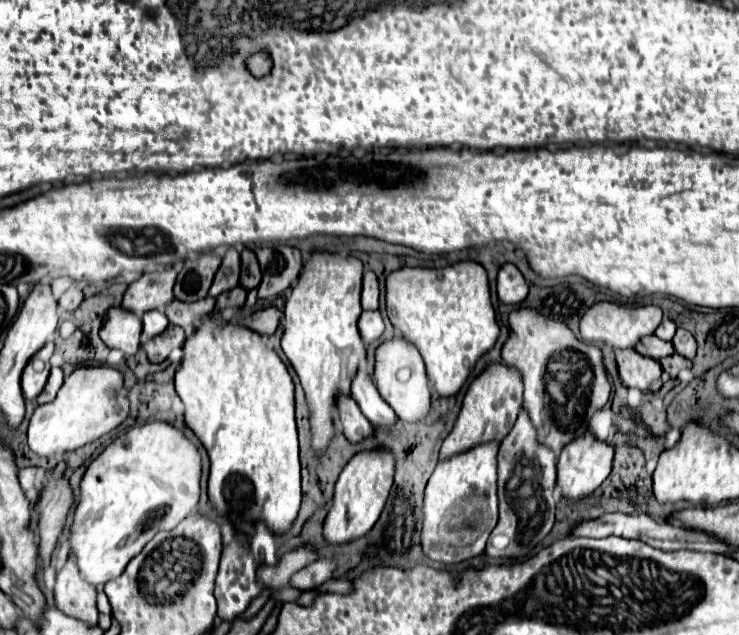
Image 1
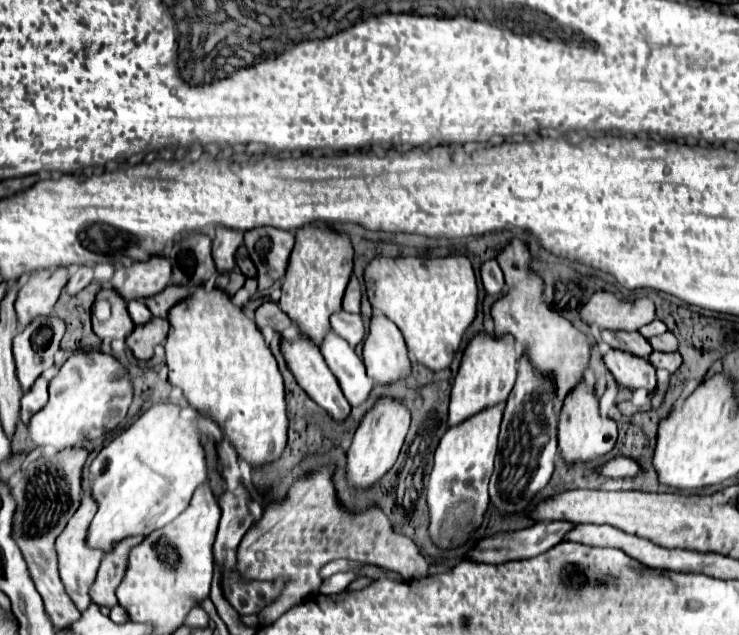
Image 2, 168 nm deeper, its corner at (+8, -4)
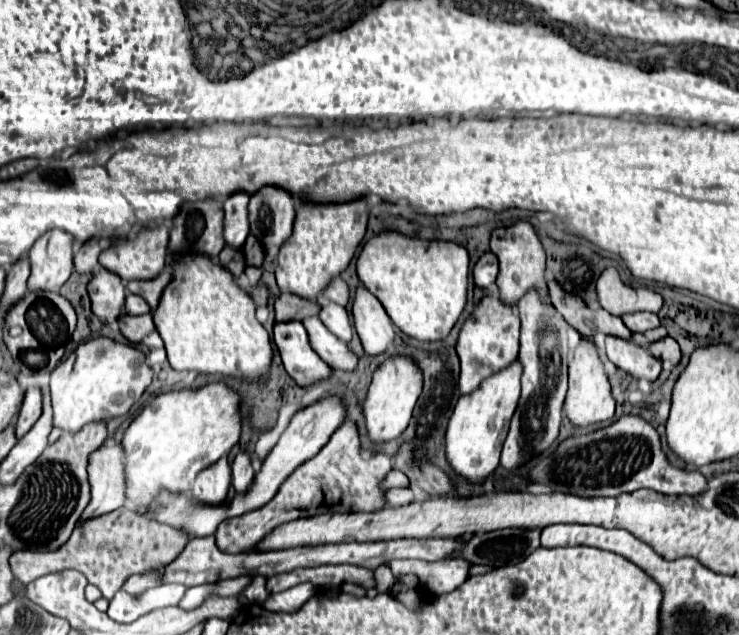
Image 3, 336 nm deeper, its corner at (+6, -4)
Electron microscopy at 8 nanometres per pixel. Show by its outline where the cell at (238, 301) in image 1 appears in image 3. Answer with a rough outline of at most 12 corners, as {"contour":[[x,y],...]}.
{"contour":[[224,246],[218,260],[234,278],[246,268],[242,252]]}

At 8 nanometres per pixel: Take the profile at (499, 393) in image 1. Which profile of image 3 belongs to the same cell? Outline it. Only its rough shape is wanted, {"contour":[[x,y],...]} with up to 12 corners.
{"contour":[[486,296],[464,322],[460,394],[518,358],[520,320]]}

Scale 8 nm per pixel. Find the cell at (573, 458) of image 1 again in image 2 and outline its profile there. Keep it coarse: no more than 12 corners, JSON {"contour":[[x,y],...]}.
{"contour":[[584,382],[560,412],[558,446],[568,462],[608,454],[616,422],[598,412]]}

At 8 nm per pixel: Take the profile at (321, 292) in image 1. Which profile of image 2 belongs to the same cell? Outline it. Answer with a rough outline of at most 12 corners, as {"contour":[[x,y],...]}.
{"contour":[[296,230],[280,308],[320,344],[352,274],[350,236]]}

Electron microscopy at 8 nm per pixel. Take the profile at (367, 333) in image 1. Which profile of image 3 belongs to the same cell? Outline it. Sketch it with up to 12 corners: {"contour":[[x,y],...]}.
{"contour":[[334,302],[322,306],[320,320],[334,336],[352,340],[348,310]]}

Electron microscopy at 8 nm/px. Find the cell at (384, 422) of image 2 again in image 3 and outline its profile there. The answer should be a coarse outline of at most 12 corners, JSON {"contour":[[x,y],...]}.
{"contour":[[408,358],[374,372],[364,400],[370,442],[408,428],[422,374]]}

